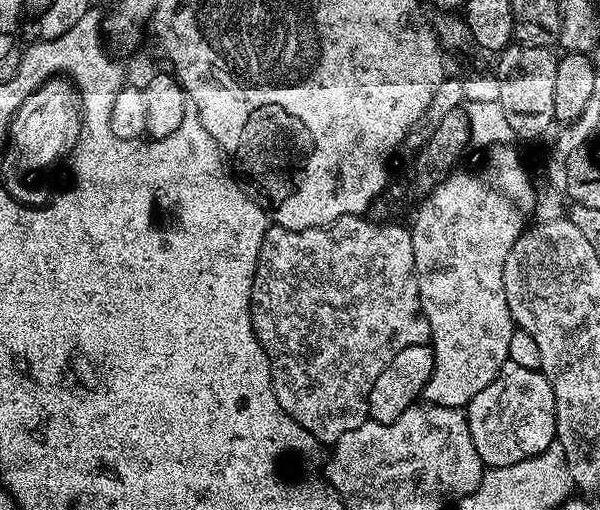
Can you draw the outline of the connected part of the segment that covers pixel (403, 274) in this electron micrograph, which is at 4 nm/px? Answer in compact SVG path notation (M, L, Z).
M345 215L332 224L332 230L324 227L309 227L303 231L293 231L272 225L266 230L266 236L260 249L258 271L254 275L254 288L250 298L250 316L254 322L254 332L270 362L270 380L276 393L276 401L301 425L305 431L312 433L323 445L333 445L344 433L352 433L360 424L367 422L370 414L370 394L376 377L400 353L400 349L412 345L426 345L430 342L430 326L422 312L418 278L414 272L412 255L412 237L405 226L393 221L374 222L360 215Z

